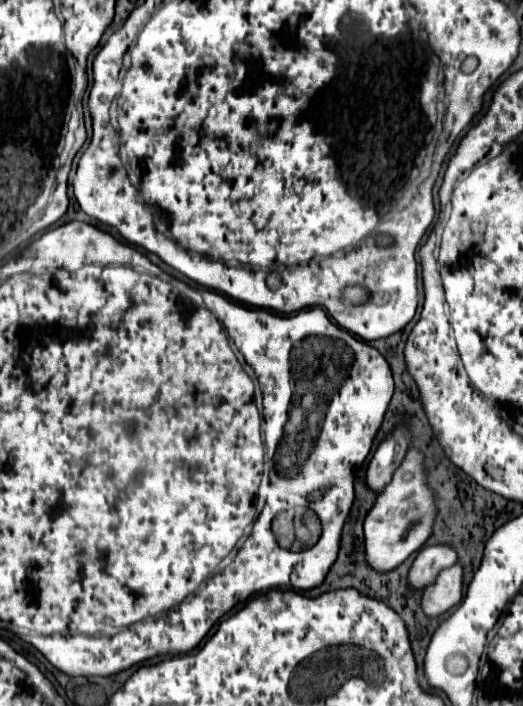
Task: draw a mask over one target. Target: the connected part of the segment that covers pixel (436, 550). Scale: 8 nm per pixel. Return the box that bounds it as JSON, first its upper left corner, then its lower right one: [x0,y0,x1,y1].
[408,543,458,589]

